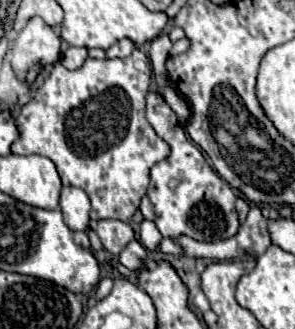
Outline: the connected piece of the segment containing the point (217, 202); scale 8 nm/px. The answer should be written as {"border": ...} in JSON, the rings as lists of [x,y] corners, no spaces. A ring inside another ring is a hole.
{"border":[[[157,92],[147,94],[147,120],[157,136],[163,138],[171,148],[171,154],[151,168],[151,182],[147,188],[147,196],[151,198],[155,210],[155,224],[163,238],[175,240],[177,236],[185,234],[201,242],[219,242],[235,236],[239,230],[235,192],[207,164],[201,150],[187,138],[175,112]]]}

